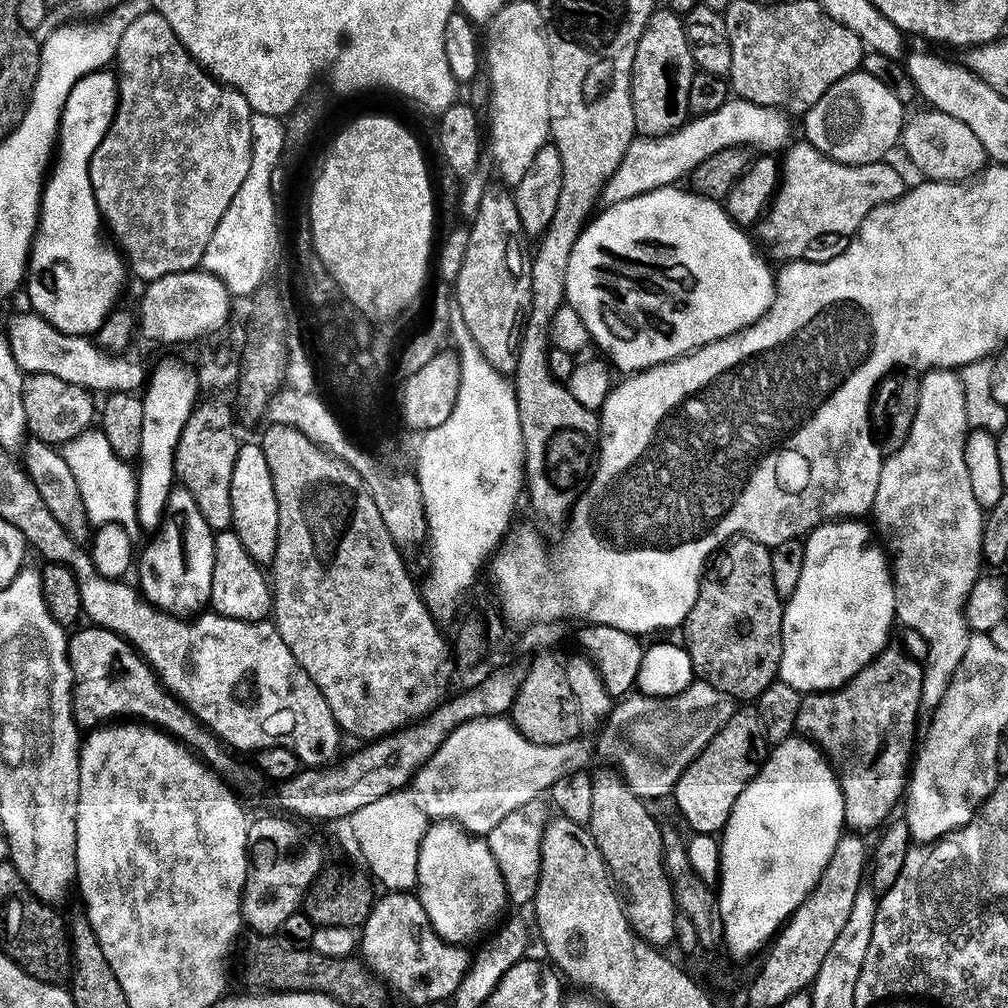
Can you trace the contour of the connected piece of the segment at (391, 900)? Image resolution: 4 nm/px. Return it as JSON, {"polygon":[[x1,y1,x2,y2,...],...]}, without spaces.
{"polygon":[[384,894,372,905,372,913,364,923,362,939,358,944,362,959,394,992,401,992,412,1004,440,1004,443,1000,451,1001,462,986,468,969,472,967,473,957,470,952,468,956,467,947,447,944,436,932,428,936,428,932,416,932,416,928,408,928,408,900,404,900,407,894]]}

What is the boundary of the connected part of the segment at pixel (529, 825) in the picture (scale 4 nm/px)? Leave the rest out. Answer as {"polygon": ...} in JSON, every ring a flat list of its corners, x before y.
{"polygon":[[543,799,526,802,526,806,518,806,514,814,502,818,502,822,498,822,498,826,494,826,492,833,486,837,488,846,501,868,509,905,517,904,518,907,524,908,527,904,529,907,536,903,542,878,542,842,550,823,548,812,550,813,549,805]]}

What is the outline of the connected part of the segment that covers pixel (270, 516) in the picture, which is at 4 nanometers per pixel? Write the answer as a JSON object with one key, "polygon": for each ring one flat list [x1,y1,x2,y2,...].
{"polygon":[[248,443,238,454,230,498,234,506,231,531,242,538,246,554,250,554,256,564,270,566,278,550,278,494,274,494,274,478,270,478,270,465,266,463,266,454,259,443]]}

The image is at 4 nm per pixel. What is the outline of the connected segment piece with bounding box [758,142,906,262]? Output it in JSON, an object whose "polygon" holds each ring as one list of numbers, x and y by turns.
{"polygon":[[810,143,794,144,787,149,788,157,782,160,779,187,766,215,758,225,761,238,768,243,768,248,772,251,771,259,773,261,799,262,809,255,808,247,818,243,823,236,851,238,860,231,862,222,866,222,866,218,875,208,904,196,906,191,904,176,898,169,891,168,891,163,839,164,837,160,823,156]]}

